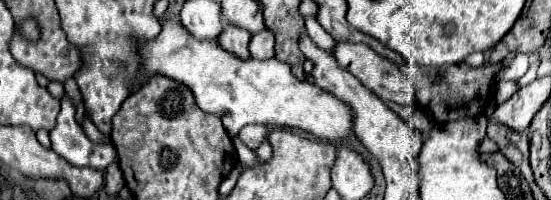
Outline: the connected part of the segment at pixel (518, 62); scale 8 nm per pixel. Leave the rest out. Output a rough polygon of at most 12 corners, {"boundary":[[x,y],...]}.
{"boundary":[[518,53],[498,79],[520,79],[530,67],[530,55]]}

